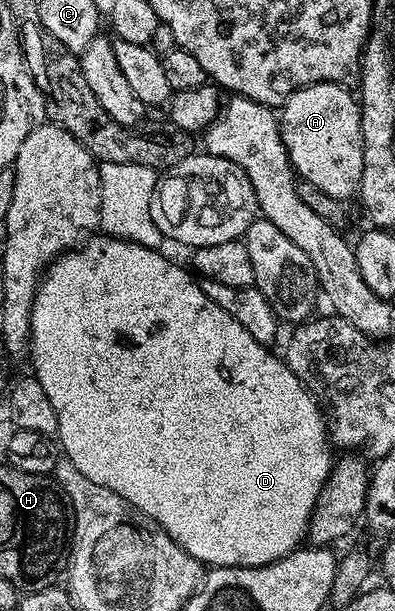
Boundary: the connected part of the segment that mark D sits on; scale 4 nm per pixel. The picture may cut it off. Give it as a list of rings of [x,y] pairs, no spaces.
[[[94,235],[84,245],[70,252],[62,253],[56,261],[52,262],[48,266],[47,272],[42,276],[41,284],[37,286],[37,294],[31,307],[31,327],[29,328],[29,348],[27,353],[28,356],[33,356],[32,376],[36,377],[37,382],[42,385],[44,393],[47,394],[47,399],[51,399],[51,407],[55,407],[57,412],[57,431],[55,437],[56,440],[61,440],[61,449],[65,452],[62,453],[64,460],[71,462],[83,475],[87,475],[87,479],[91,479],[91,483],[99,483],[99,487],[107,487],[111,491],[115,491],[115,495],[130,501],[140,513],[145,513],[152,521],[156,521],[168,533],[172,541],[179,543],[179,547],[183,547],[196,561],[201,562],[202,566],[220,567],[231,565],[250,569],[256,565],[270,565],[272,561],[278,561],[279,558],[292,553],[294,549],[298,548],[306,540],[313,509],[317,505],[319,495],[323,491],[325,480],[329,478],[329,471],[333,467],[334,458],[332,456],[329,457],[331,438],[325,423],[325,414],[320,404],[309,394],[309,390],[306,389],[302,381],[295,375],[295,371],[291,371],[291,367],[285,364],[278,354],[276,357],[272,353],[274,351],[272,348],[260,345],[255,339],[251,339],[251,331],[247,331],[247,327],[243,327],[243,323],[239,323],[234,317],[227,315],[227,311],[223,311],[223,307],[219,307],[219,303],[212,301],[201,290],[201,281],[188,268],[185,270],[183,266],[176,265],[173,261],[168,261],[164,257],[165,255],[164,252],[148,249],[134,241],[123,241],[120,237]]]

